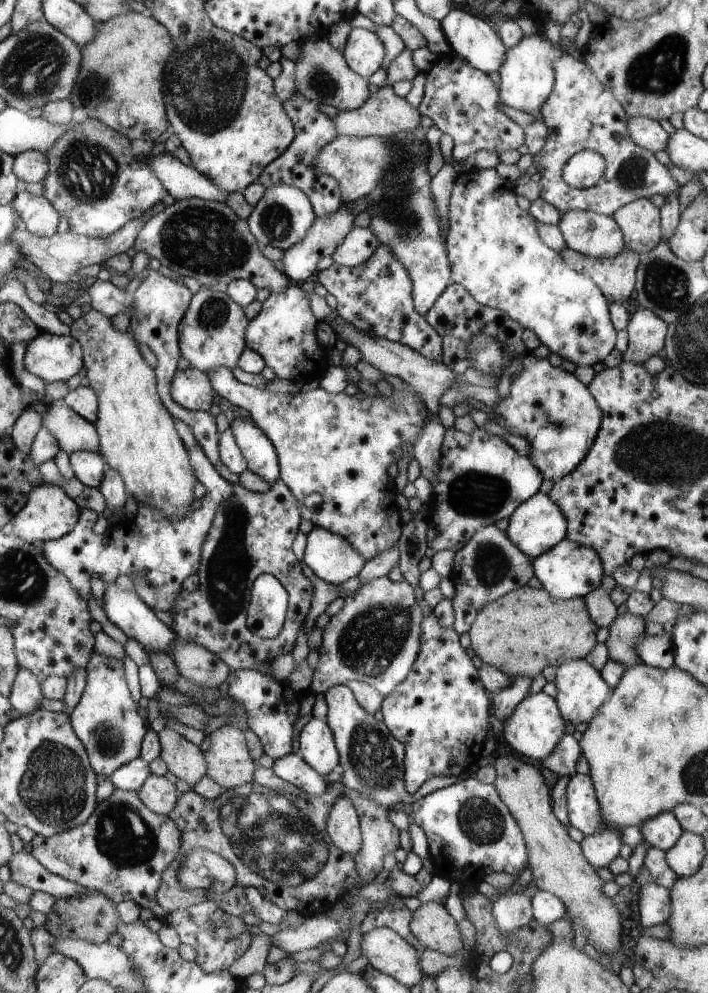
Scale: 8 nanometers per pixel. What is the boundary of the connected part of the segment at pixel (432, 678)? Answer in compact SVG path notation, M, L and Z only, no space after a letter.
M432 610L431 615L423 620L422 648L419 650L414 668L407 674L406 680L396 686L392 694L383 697L379 713L379 717L391 729L391 733L405 746L404 782L410 794L414 794L426 780L434 776L460 776L475 771L476 755L479 750L482 750L482 744L486 738L491 699L488 698L486 688L482 686L483 682L481 678L478 678L478 673L479 670L474 668L470 656L460 646L460 638L454 626L442 628Z

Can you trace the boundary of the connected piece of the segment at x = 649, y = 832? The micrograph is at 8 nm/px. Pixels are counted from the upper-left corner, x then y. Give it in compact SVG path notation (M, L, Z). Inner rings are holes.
M672 811L660 813L644 821L639 826L639 832L642 832L643 839L651 846L667 851L671 849L676 841L682 836L682 828L679 819L674 818Z

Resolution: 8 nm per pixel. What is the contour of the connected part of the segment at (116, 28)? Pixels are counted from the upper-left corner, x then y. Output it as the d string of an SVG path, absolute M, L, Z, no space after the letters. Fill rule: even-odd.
M128 11L96 25L95 37L84 45L78 80L69 100L73 106L82 106L90 119L103 122L106 126L120 131L131 141L141 145L154 142L168 130L162 73L164 65L175 49L170 33L154 17L146 17L136 11Z

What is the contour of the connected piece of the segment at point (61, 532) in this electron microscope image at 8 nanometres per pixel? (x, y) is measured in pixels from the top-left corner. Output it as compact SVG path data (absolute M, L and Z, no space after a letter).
M44 482L31 490L26 504L12 518L13 534L18 535L26 543L34 545L40 542L41 545L70 533L78 524L81 512L80 507L62 490L62 487Z

